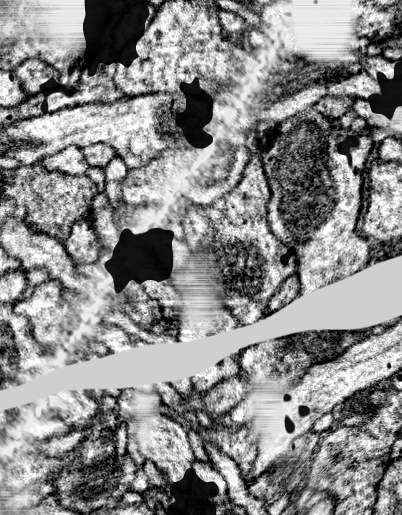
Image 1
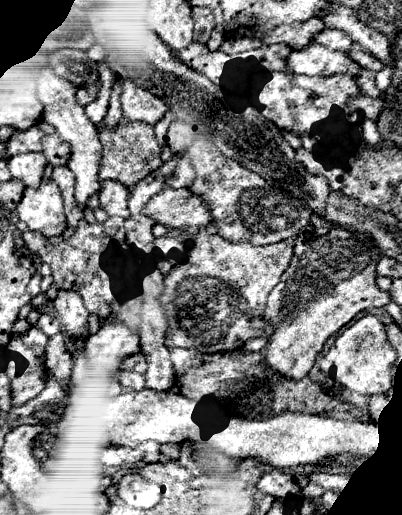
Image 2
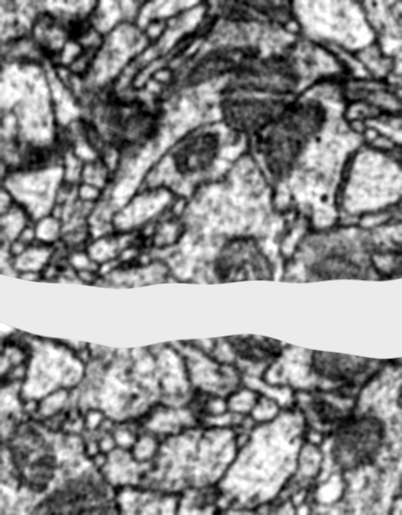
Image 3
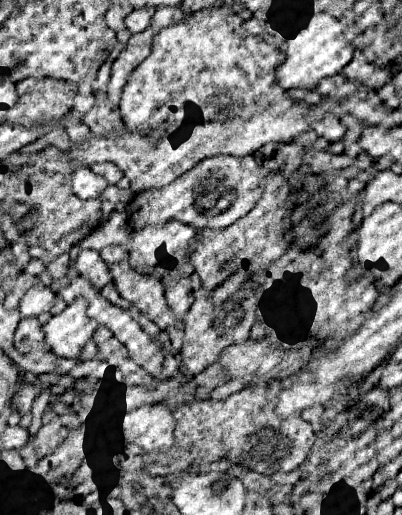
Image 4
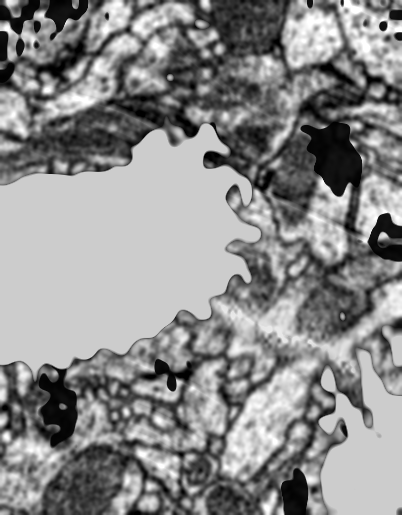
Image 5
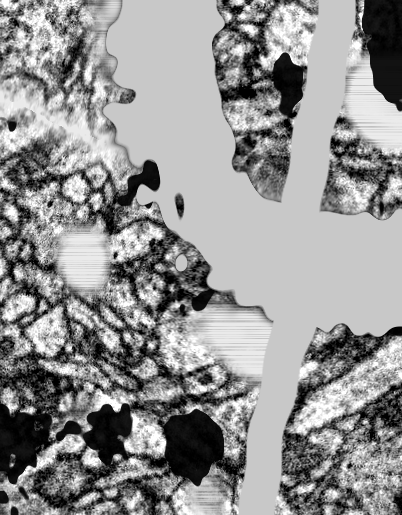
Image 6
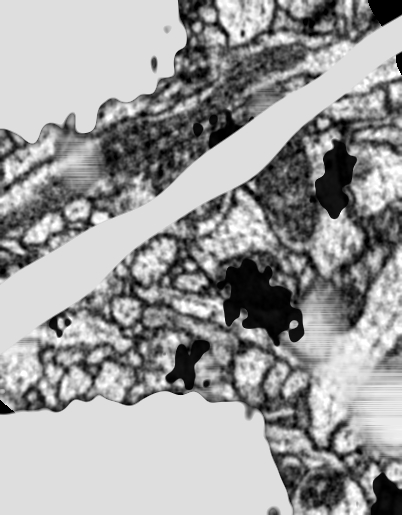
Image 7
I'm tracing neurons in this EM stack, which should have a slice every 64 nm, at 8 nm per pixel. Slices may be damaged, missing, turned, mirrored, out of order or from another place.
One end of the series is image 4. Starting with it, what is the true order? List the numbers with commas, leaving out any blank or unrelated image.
4, 6, 1, 7, 2, 5, 3

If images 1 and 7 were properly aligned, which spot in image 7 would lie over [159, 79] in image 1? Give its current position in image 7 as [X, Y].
[117, 113]

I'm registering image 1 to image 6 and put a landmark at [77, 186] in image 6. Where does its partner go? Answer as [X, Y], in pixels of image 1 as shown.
[76, 159]

